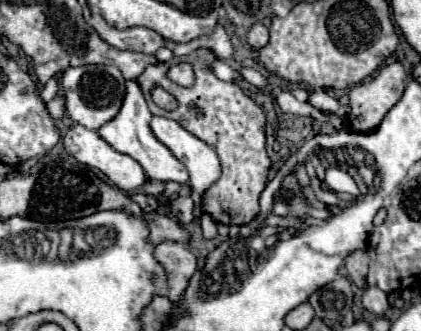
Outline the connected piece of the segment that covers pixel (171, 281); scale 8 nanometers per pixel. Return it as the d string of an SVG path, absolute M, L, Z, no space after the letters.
M160 243L154 249L154 259L158 259L158 263L162 263L166 271L166 283L168 283L166 297L170 301L178 301L188 285L188 279L198 269L196 257L182 243Z

